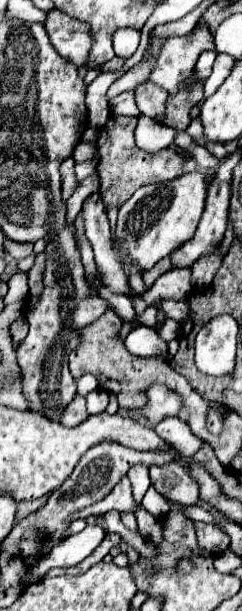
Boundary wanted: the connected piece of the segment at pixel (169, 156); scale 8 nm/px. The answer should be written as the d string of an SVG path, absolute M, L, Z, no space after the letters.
M111 117L111 121L107 121L105 127L101 127L99 131L97 149L99 149L101 161L97 165L97 173L101 179L101 197L107 207L123 205L135 193L135 189L143 185L163 183L177 175L183 175L185 159L179 153L171 149L165 149L163 153L145 153L135 145L135 139L133 139L135 125L137 125L137 117Z

